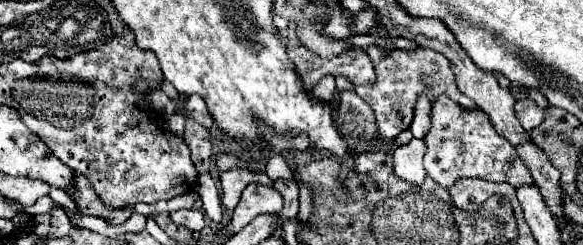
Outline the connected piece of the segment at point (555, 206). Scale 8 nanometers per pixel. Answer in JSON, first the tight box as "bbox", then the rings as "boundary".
{"bbox":[517,142,565,224],"boundary":[[[525,142],[525,146],[517,146],[519,158],[527,162],[527,168],[533,174],[533,182],[539,188],[547,208],[551,210],[553,218],[559,224],[565,224],[565,212],[563,212],[563,192],[559,186],[559,172],[551,166],[551,162],[537,150],[533,142]]]}

